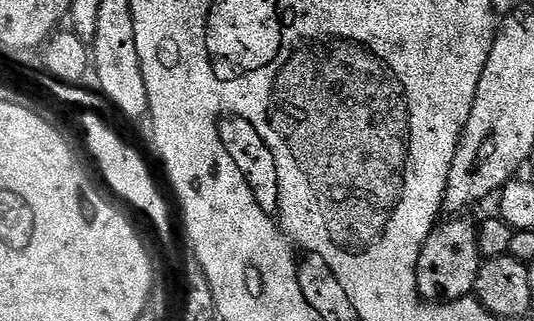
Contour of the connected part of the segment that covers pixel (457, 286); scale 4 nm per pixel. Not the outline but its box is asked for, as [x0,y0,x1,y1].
[417,219,483,303]

